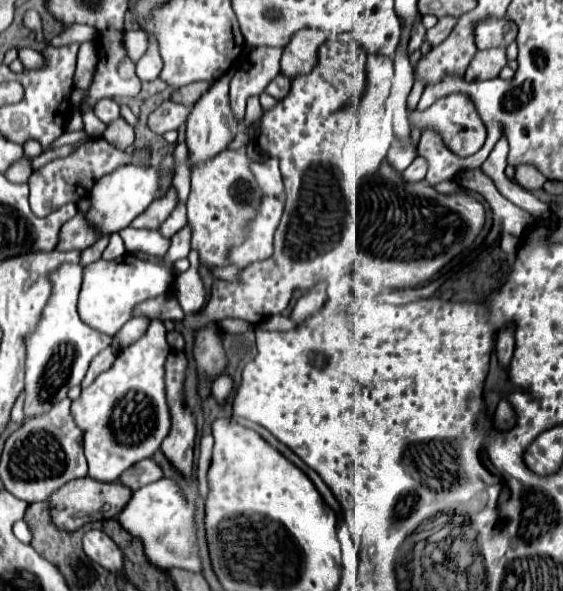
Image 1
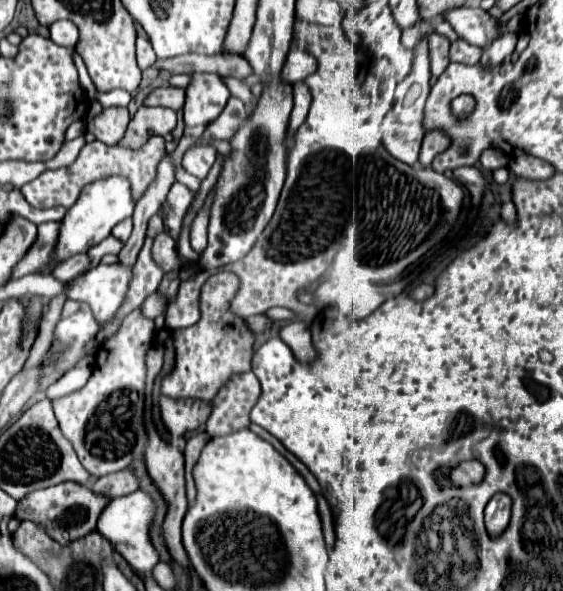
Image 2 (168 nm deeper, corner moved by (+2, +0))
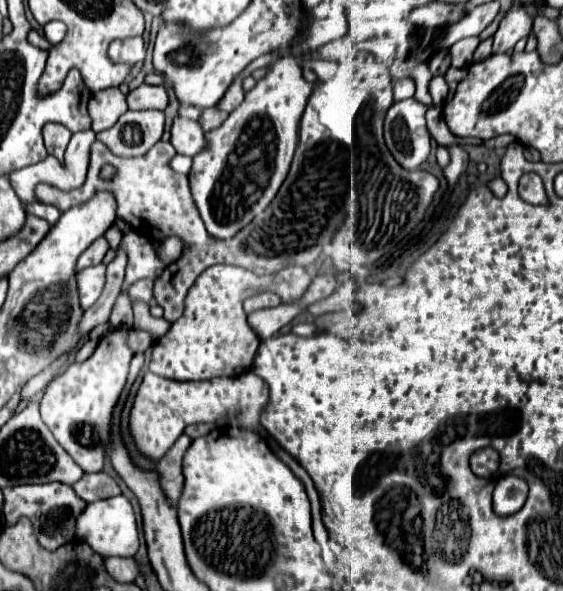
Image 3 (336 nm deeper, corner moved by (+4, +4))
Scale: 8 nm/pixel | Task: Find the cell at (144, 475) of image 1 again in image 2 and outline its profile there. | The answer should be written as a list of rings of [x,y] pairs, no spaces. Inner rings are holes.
[[[117,471],[117,473],[109,473],[105,477],[95,479],[89,489],[93,493],[115,499],[115,497],[123,497],[137,491],[137,487],[139,487],[139,481],[131,471]]]

